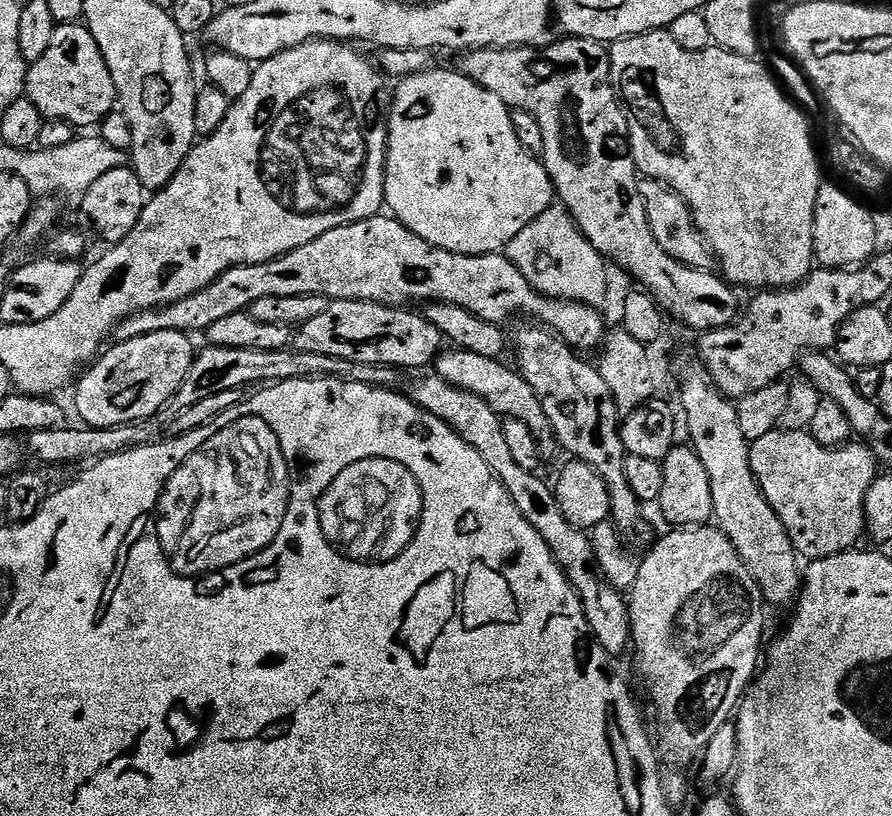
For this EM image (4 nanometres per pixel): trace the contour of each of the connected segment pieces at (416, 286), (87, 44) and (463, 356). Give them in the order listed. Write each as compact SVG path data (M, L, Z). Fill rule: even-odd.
M381 214L330 230L276 260L234 266L210 286L198 290L198 294L190 294L190 298L127 316L116 327L114 340L121 344L130 342L130 338L142 338L155 332L204 334L210 326L214 326L214 322L218 322L218 318L246 312L251 304L258 302L258 298L306 294L327 296L329 301L369 300L393 306L407 305L407 300L453 304L462 306L462 310L470 310L470 314L486 322L501 326L507 325L511 316L524 316L520 318L531 318L552 329L581 354L588 354L591 348L599 349L606 335L599 307L543 296L538 289L530 286L530 282L526 282L518 266L514 266L507 255L467 256L434 248L430 242L418 238L418 234L410 231L400 220Z
M80 22L57 27L54 38L50 38L50 47L46 49L46 54L42 54L42 58L38 58L38 62L34 62L29 67L28 77L24 83L24 96L30 102L34 102L34 106L45 120L70 122L77 130L91 129L88 128L91 124L92 127L99 125L100 121L105 120L118 104L114 78L107 69L102 50L91 36L88 27Z
M452 346L441 351L436 357L434 372L451 385L478 394L482 402L490 405L490 410L507 414L518 422L526 422L526 426L530 426L530 434L534 434L534 438L540 444L541 457L548 458L554 455L558 452L556 435L552 433L546 410L542 410L542 402L538 402L538 394L534 394L534 386L530 386L530 382L526 382L526 378L522 378L515 367L507 368L504 363L503 359L485 358L483 354L470 354L466 350Z

